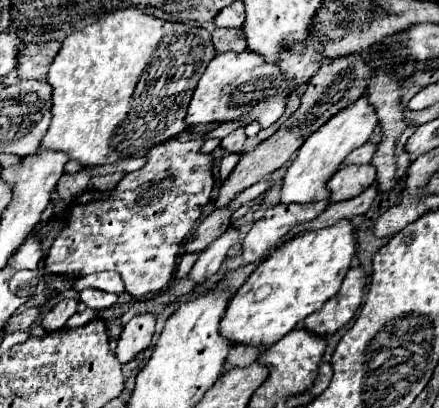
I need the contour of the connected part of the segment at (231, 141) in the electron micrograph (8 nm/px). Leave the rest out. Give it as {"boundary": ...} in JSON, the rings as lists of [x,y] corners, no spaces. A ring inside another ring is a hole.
{"boundary":[[[236,128],[236,130],[234,130],[234,132],[230,132],[226,138],[222,138],[220,146],[222,146],[226,152],[242,152],[244,142],[246,142],[244,128]]]}

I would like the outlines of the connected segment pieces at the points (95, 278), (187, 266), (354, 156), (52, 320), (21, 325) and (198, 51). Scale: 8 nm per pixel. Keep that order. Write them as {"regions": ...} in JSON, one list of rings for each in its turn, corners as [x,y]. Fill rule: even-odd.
{"regions":[[[[98,272],[98,274],[88,274],[84,278],[78,278],[74,284],[74,290],[80,292],[84,288],[98,288],[104,292],[114,292],[114,294],[122,294],[126,290],[120,274],[116,272]]],[[[198,252],[196,254],[184,254],[180,264],[178,264],[178,268],[176,268],[176,278],[184,278],[192,270],[196,260],[198,260]]],[[[366,142],[359,148],[356,148],[356,150],[352,150],[352,154],[348,154],[348,158],[344,158],[344,162],[342,162],[342,166],[340,166],[340,168],[348,166],[348,164],[369,164],[375,151],[376,144],[372,144],[372,142]]],[[[60,300],[58,304],[54,304],[44,316],[42,316],[42,328],[48,332],[60,330],[66,326],[66,320],[76,314],[76,300]]],[[[28,308],[20,314],[14,314],[4,324],[4,334],[12,334],[12,332],[18,332],[18,330],[28,330],[38,320],[38,316],[40,316],[40,308]]],[[[122,8],[98,18],[94,24],[74,30],[54,58],[48,84],[52,86],[52,124],[42,138],[42,146],[66,152],[72,160],[84,166],[114,164],[124,158],[132,158],[146,148],[152,148],[166,138],[186,130],[186,108],[194,94],[194,88],[204,74],[210,60],[216,56],[210,32],[202,26],[188,26],[180,22],[166,22],[154,18],[138,8]],[[148,72],[148,94],[140,100],[136,96],[142,74]]]]}

